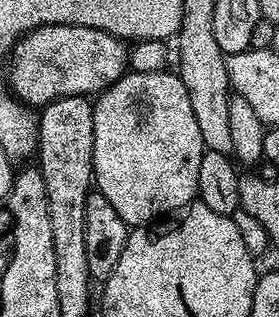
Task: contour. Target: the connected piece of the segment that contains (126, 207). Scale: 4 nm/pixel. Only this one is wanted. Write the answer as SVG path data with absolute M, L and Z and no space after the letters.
M128 71L121 79L117 79L117 83L113 83L94 98L91 110L93 111L93 171L95 172L93 185L98 193L105 195L105 199L109 199L109 203L113 203L117 215L121 215L121 219L125 219L129 227L146 226L151 223L147 221L153 220L154 217L159 217L162 213L171 213L174 209L182 210L196 200L199 192L197 171L201 167L205 150L201 130L197 128L197 119L193 116L193 107L189 104L189 91L185 91L185 83L179 78L178 72L133 73Z

